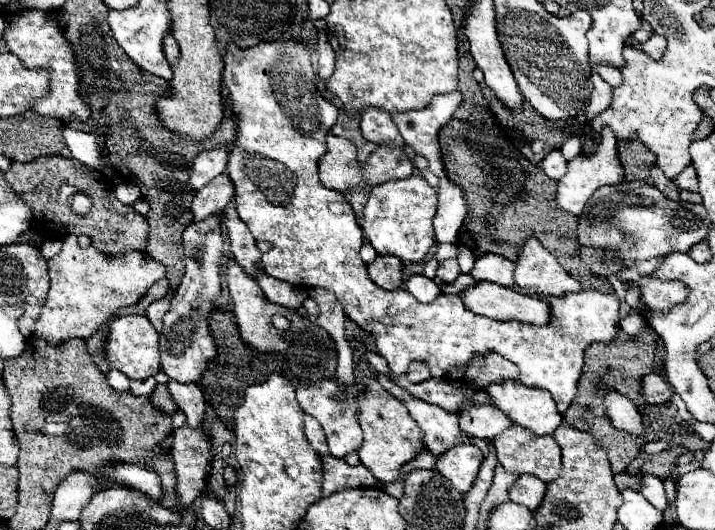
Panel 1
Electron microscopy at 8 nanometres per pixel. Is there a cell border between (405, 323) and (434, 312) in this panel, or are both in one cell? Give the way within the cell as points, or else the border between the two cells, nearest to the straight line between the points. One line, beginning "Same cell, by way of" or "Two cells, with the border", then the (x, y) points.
Same cell, by way of (418, 317)

